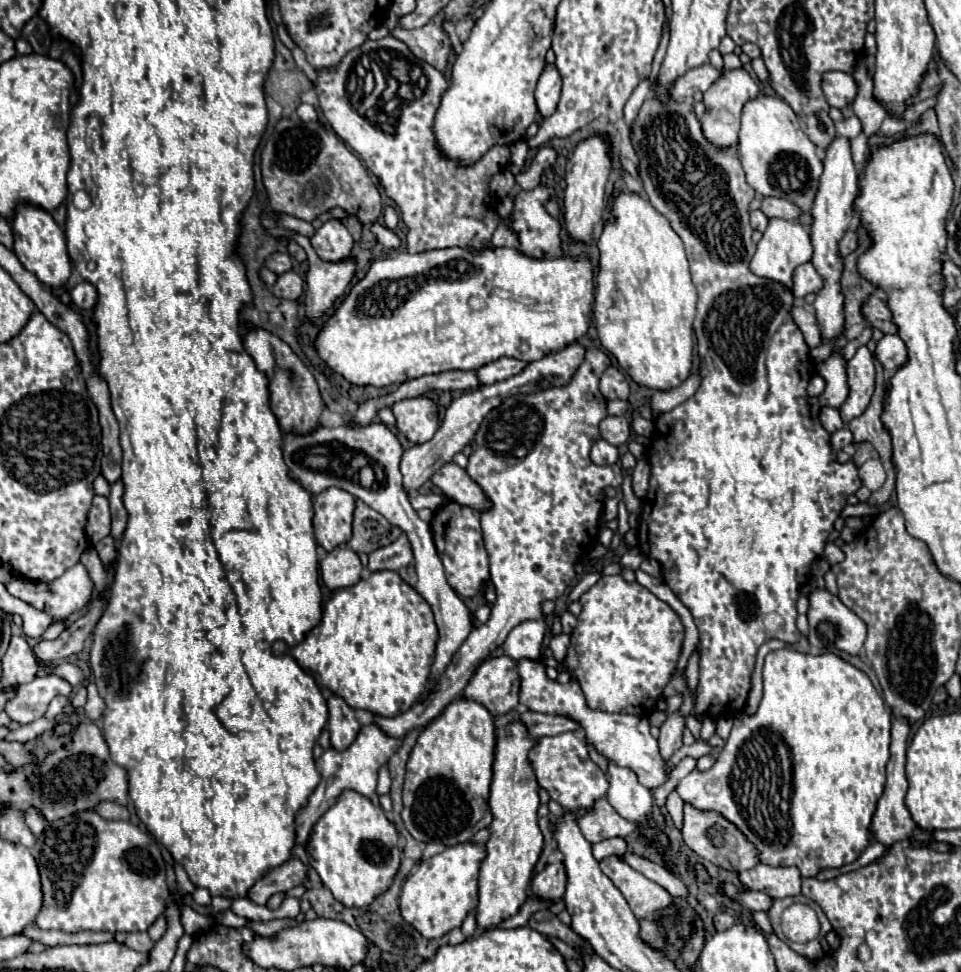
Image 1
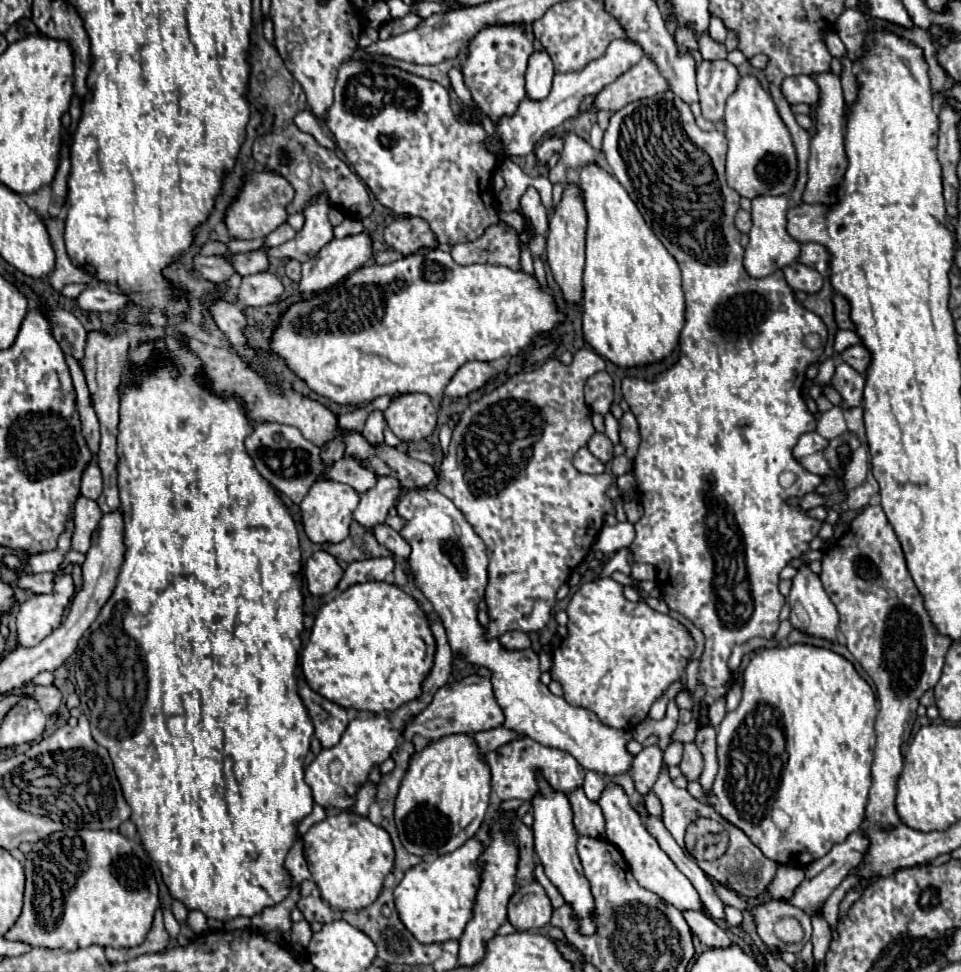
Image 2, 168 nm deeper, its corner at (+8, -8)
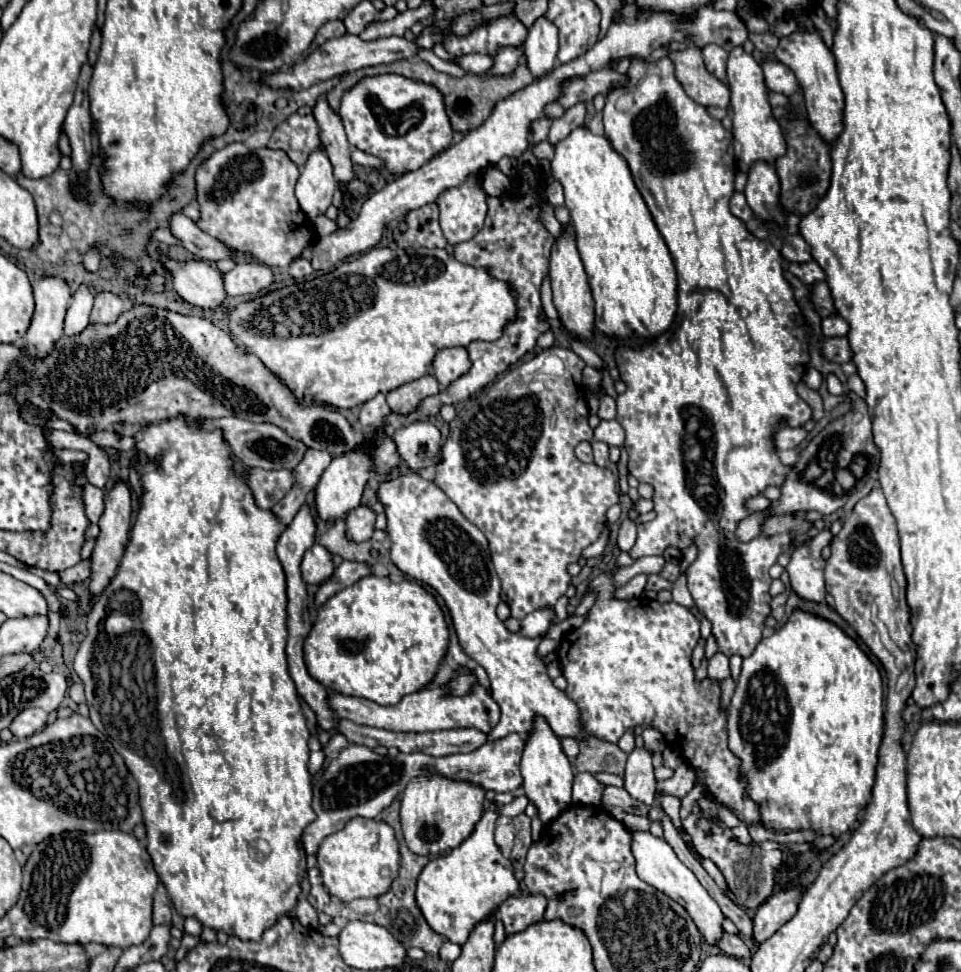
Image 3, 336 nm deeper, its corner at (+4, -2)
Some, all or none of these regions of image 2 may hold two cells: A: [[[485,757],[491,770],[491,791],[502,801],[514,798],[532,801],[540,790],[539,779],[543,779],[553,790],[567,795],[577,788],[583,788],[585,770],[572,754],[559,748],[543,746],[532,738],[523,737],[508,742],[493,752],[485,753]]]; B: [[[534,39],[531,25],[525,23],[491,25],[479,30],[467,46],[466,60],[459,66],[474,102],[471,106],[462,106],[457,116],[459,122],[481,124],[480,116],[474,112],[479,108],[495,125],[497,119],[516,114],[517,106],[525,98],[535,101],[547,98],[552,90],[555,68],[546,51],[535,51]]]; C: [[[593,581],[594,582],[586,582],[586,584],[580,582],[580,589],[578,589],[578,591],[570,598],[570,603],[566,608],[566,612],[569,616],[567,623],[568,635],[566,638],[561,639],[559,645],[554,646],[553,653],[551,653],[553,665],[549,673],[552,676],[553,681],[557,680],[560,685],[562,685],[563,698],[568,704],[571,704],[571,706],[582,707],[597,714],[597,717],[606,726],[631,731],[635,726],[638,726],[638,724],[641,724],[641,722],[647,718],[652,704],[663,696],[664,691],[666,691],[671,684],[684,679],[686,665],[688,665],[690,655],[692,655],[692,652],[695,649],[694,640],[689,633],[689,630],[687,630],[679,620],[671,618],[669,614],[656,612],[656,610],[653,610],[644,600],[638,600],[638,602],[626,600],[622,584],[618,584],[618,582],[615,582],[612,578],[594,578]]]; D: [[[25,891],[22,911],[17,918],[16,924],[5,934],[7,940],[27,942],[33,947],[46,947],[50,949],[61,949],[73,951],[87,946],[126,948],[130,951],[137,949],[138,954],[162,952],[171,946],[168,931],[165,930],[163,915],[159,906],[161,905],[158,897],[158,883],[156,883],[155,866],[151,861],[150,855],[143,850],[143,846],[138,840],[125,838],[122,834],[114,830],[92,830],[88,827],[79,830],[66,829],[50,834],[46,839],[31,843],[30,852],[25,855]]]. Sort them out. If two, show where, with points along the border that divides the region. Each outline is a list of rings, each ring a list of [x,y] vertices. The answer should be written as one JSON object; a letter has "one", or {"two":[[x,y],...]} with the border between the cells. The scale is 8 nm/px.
{"A":"one","B":{"two":[[535,51],[528,59],[524,74],[524,89],[527,97]]},"C":"one","D":{"two":[[158,908],[153,913],[150,929],[137,948]]}}

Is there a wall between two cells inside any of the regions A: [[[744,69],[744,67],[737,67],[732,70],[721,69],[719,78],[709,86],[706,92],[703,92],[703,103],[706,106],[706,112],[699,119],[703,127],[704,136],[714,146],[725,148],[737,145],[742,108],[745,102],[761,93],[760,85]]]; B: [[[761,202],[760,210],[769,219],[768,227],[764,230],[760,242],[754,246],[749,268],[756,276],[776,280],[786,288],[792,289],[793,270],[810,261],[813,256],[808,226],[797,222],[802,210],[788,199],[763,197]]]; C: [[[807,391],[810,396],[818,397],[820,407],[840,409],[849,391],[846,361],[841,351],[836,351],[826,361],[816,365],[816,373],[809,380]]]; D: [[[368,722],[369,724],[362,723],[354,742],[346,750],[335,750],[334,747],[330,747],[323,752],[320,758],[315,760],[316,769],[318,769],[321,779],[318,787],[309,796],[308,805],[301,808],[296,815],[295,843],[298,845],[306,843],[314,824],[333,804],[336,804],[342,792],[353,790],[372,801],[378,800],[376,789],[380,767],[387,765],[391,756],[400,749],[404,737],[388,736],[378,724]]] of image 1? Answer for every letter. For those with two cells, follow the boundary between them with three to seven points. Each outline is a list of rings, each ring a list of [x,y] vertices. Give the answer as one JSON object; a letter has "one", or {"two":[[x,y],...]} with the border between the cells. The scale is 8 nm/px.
{"A":"one","B":{"two":[[768,218],[782,217],[796,221]]},"C":{"two":[[816,372],[825,382],[824,388],[818,396]]},"D":"one"}

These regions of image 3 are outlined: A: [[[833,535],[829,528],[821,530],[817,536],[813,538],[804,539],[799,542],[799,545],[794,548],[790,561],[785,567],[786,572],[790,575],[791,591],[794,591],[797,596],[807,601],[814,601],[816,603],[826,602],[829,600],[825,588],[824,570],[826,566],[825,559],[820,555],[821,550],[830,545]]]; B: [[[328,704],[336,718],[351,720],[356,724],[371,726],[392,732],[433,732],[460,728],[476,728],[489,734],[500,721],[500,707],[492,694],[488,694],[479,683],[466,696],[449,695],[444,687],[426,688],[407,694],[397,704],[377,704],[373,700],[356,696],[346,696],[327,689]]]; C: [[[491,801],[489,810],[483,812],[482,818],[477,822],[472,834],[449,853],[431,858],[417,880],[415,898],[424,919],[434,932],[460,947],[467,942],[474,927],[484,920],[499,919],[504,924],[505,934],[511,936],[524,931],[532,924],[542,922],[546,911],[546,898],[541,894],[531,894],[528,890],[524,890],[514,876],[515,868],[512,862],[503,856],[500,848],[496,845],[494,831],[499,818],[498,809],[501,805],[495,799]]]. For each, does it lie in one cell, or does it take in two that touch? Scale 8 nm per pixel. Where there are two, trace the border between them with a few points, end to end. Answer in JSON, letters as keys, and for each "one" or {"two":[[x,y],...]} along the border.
{"A":"one","B":"one","C":{"two":[[524,890],[517,895],[509,896],[497,908],[494,913],[495,917]]}}

